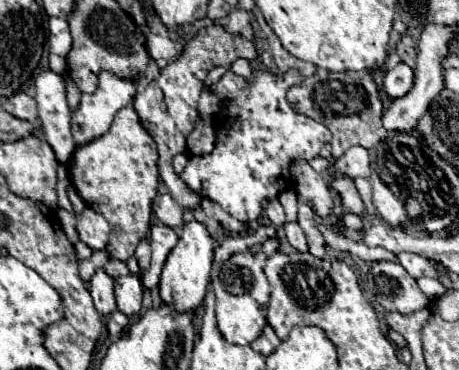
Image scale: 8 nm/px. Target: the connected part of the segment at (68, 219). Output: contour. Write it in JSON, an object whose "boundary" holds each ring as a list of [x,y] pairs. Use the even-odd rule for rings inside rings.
{"boundary":[[[58,209],[58,219],[60,219],[62,229],[64,229],[64,233],[68,235],[68,239],[70,239],[72,243],[76,243],[76,241],[78,241],[78,235],[76,235],[76,215],[74,215],[74,213],[68,213],[68,211],[64,211],[64,209]]]}

